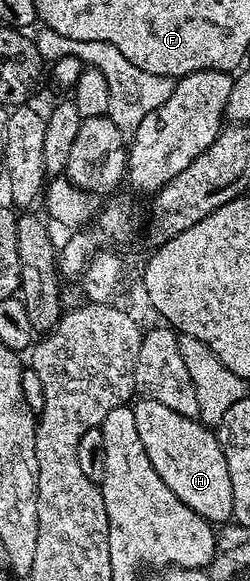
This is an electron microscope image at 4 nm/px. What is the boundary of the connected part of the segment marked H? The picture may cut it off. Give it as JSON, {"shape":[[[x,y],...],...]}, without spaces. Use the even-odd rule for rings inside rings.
{"shape":[[[138,397],[132,403],[132,408],[135,412],[135,424],[139,427],[139,440],[143,440],[143,448],[155,472],[159,472],[159,480],[163,480],[163,484],[167,484],[167,488],[171,488],[171,492],[175,492],[175,496],[179,496],[179,500],[183,500],[183,504],[191,508],[191,512],[214,524],[228,523],[233,516],[231,472],[227,472],[227,460],[223,456],[216,433],[197,418],[179,416],[179,412],[159,404],[159,400]]]}

